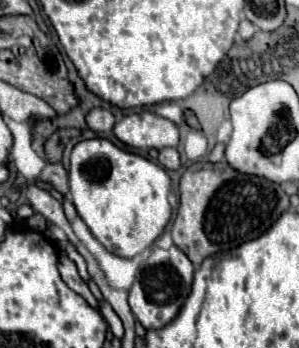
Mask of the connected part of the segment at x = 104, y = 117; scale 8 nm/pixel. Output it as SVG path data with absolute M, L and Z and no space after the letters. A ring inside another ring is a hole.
M93 108L93 110L89 110L87 116L85 116L85 120L87 120L89 130L93 130L93 132L97 132L97 134L101 134L101 132L111 132L111 128L113 128L113 124L115 124L113 114L111 114L109 110L103 110L103 108Z

